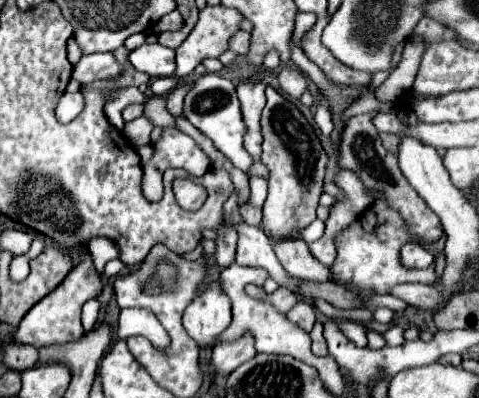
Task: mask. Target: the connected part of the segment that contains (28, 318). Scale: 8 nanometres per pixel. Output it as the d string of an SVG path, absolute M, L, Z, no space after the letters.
M82 250L82 260L80 264L76 264L68 276L64 278L64 282L52 290L46 298L42 298L20 322L18 330L16 330L16 340L24 342L24 344L32 344L36 348L46 346L46 344L62 344L62 342L72 342L78 340L84 334L82 322L80 322L80 312L86 300L96 298L102 292L102 280L98 278L96 270L94 270L94 262L92 256Z

